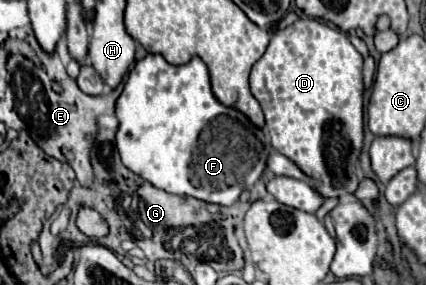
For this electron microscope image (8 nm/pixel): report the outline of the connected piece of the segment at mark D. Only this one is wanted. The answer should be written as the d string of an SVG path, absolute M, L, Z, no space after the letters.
M302 17L298 21L294 21L292 25L288 25L286 29L278 29L272 33L270 37L270 45L266 49L266 53L254 63L252 67L252 73L250 73L250 89L252 89L252 95L260 101L262 105L262 111L264 111L264 117L266 117L266 131L270 135L270 141L272 141L272 147L286 155L288 159L292 159L312 181L316 181L312 187L322 195L322 197L350 197L356 187L358 187L358 181L360 181L360 149L362 149L362 127L364 127L364 103L362 103L362 55L352 47L352 43L348 41L348 37L344 33L340 33L336 27L330 27L322 21L316 21L312 17Z

